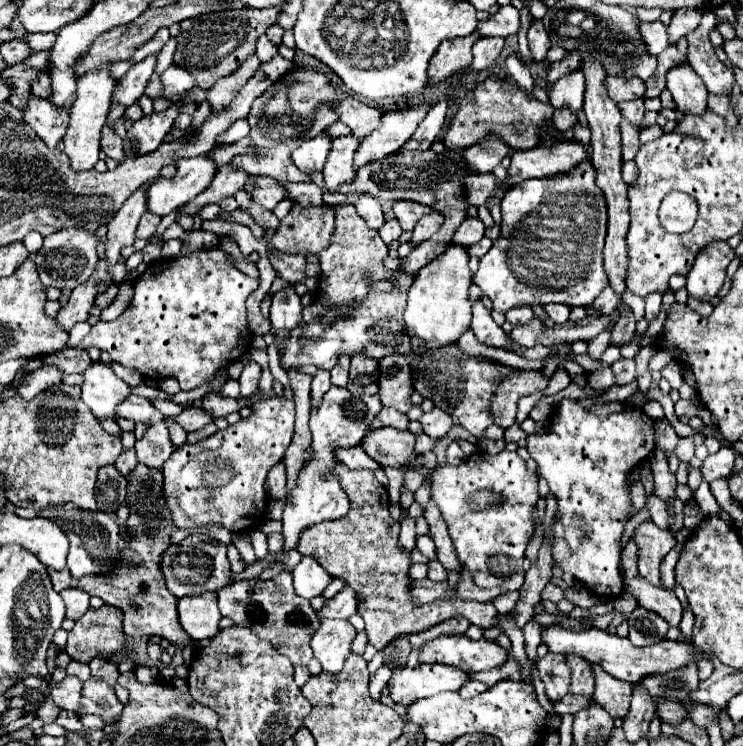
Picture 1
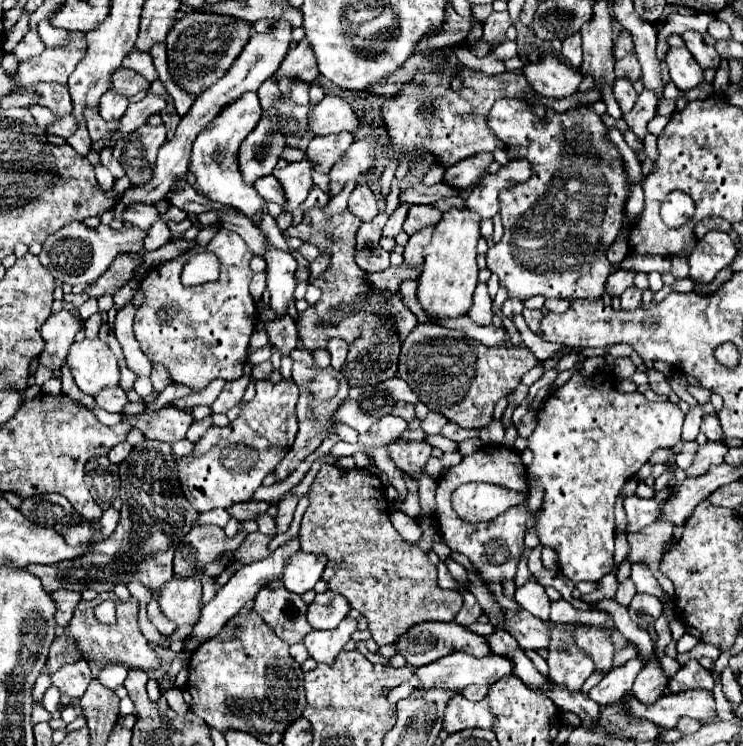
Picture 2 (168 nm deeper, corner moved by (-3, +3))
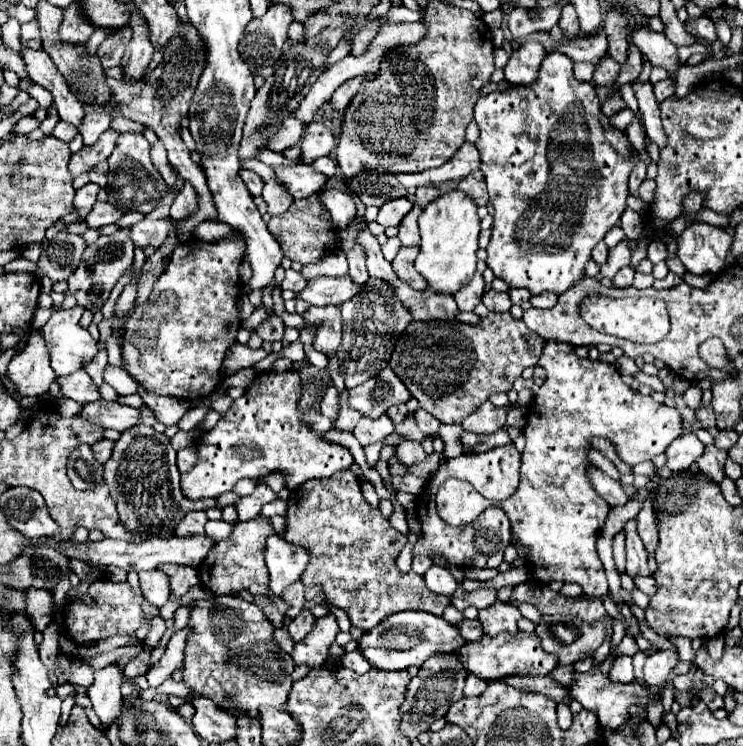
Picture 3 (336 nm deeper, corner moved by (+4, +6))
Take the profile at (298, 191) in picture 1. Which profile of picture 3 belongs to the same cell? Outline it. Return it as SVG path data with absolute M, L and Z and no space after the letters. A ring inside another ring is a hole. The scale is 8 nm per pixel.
M244 169L244 171L240 171L240 177L244 179L244 183L246 183L246 187L248 187L248 191L250 191L252 195L262 195L264 181L262 181L262 177L260 177L260 175L256 175L254 171Z

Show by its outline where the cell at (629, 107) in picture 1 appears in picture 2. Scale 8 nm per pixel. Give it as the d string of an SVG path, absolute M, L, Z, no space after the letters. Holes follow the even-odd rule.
M615 80L613 96L615 96L623 114L627 114L635 106L635 100L637 100L637 92L629 80Z

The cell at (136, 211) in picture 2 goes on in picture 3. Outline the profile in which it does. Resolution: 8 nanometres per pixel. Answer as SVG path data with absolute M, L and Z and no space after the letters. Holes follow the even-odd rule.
M96 201L94 209L86 217L86 223L88 223L88 227L104 227L104 225L116 223L122 215L124 215L124 211L120 211L118 207L110 205L110 203Z

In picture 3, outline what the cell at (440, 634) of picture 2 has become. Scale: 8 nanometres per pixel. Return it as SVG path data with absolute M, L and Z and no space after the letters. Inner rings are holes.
M400 611L394 613L392 617L386 617L380 625L376 625L376 629L364 633L358 643L362 655L372 663L372 667L398 671L398 669L408 669L410 665L420 667L426 659L434 655L452 653L460 649L466 643L466 639L444 617L436 617L426 611Z

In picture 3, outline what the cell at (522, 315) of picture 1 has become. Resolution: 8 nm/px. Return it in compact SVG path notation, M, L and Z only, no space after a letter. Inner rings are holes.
M494 289L486 291L482 297L482 303L490 309L490 311L498 311L498 313L506 313L512 307L510 295L508 293L496 293Z

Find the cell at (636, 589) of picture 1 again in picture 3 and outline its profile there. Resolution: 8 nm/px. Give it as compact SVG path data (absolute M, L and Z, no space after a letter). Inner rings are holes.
M634 519L626 523L624 531L626 531L626 573L634 579L636 577L650 577L652 573L648 569L648 553L636 533Z

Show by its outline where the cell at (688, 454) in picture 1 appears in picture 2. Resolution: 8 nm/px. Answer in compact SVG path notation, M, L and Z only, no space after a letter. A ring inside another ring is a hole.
M701 404L689 408L689 412L685 414L685 424L683 424L683 442L695 440L695 436L699 434L699 426L701 426L703 416L705 416L705 412L703 412Z

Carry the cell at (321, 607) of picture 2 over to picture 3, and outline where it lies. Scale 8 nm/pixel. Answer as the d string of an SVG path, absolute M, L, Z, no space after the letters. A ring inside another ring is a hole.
M302 609L300 615L298 615L296 619L290 621L288 631L290 631L290 635L292 635L294 641L300 641L306 633L310 633L310 631L314 629L314 625L316 625L316 617L314 617L314 613L312 613L310 609Z

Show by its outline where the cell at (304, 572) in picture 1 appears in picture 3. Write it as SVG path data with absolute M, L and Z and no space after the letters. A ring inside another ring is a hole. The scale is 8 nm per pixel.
M280 535L268 537L266 567L270 571L270 589L282 595L286 587L300 581L310 561L308 549L284 541Z

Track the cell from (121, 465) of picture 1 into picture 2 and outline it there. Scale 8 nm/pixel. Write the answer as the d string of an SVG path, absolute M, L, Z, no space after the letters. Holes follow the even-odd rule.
M121 442L119 446L115 446L115 448L107 454L107 458L109 458L113 464L121 464L121 462L127 458L129 452L131 452L131 444L129 444L129 442Z

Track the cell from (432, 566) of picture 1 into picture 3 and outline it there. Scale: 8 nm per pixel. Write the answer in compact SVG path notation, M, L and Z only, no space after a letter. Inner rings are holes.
M432 565L426 575L424 575L424 581L428 585L430 591L434 593L442 593L446 597L452 597L452 593L456 591L458 587L458 581L452 577L452 573L444 567L438 567L438 565Z

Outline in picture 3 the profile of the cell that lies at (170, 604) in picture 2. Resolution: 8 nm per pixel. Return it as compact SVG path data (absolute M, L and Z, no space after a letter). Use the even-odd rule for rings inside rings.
M158 569L148 571L148 573L140 573L140 587L142 587L144 597L156 607L162 607L170 597L168 575Z

